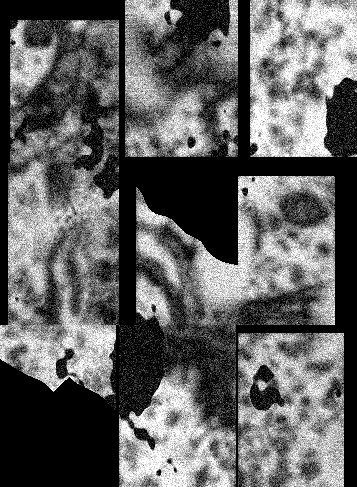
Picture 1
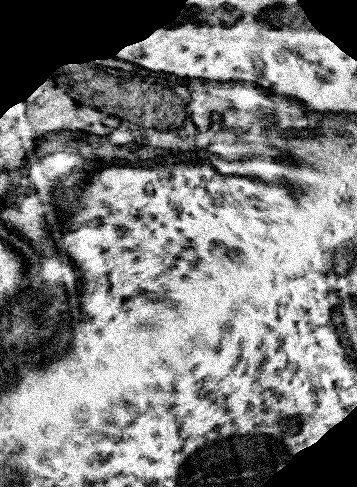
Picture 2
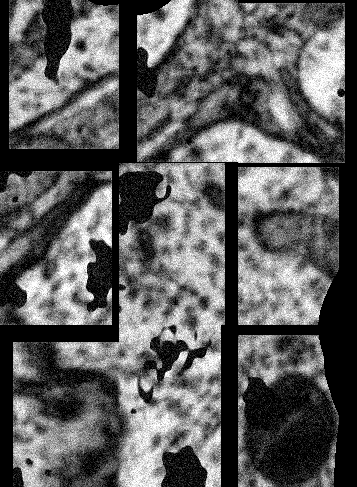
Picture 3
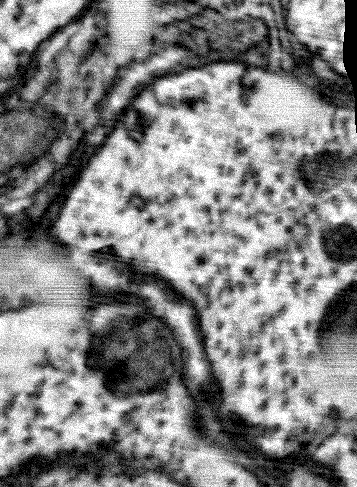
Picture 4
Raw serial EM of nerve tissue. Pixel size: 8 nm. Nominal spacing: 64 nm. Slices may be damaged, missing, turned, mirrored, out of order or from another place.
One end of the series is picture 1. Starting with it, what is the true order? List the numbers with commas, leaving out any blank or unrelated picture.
1, 2, 3, 4

